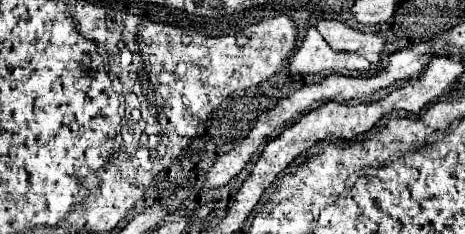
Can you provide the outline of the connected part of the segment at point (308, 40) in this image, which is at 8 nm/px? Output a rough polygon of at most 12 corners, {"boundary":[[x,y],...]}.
{"boundary":[[312,26],[290,72],[368,70],[356,52],[336,52]]}

